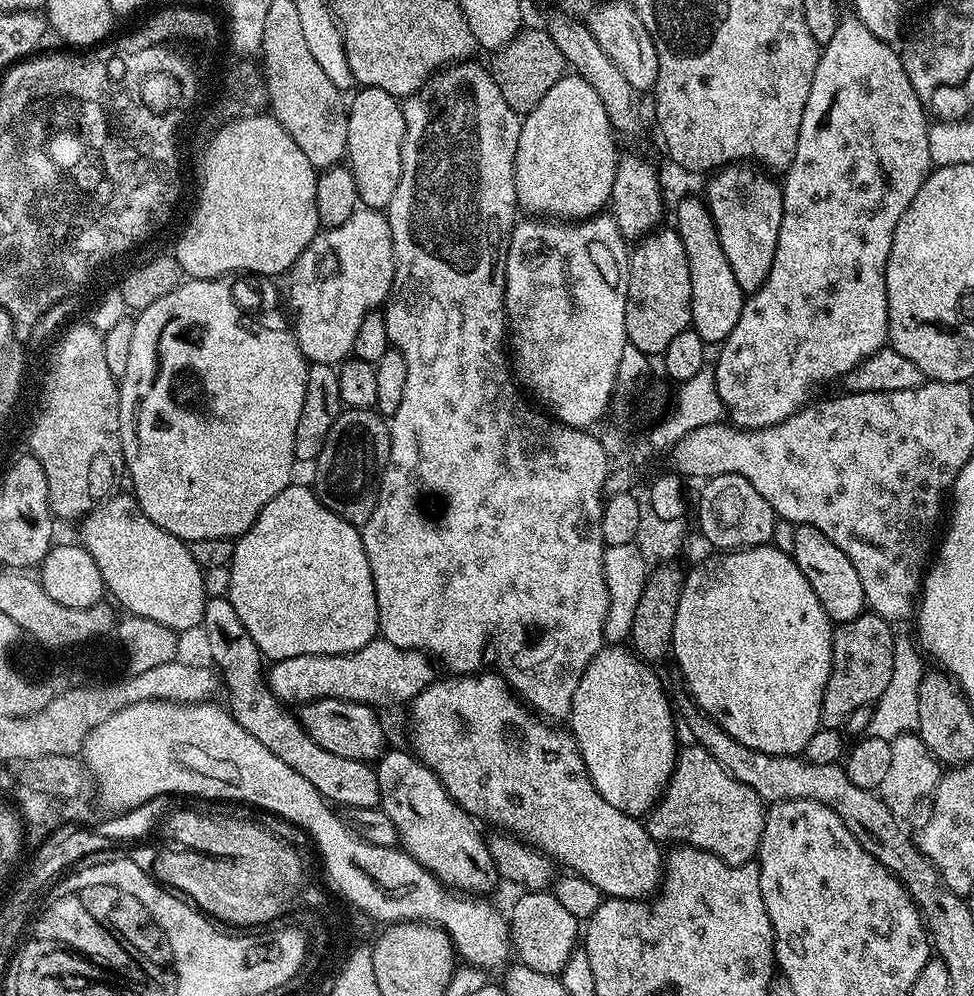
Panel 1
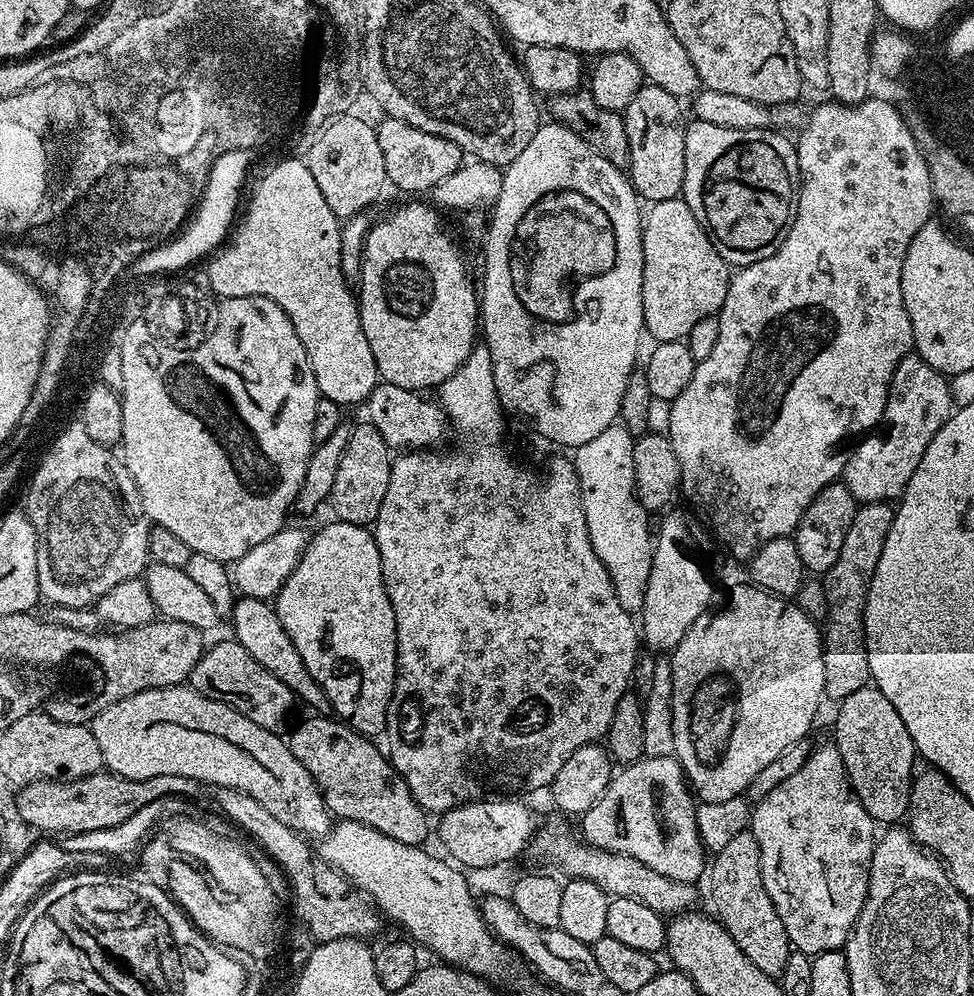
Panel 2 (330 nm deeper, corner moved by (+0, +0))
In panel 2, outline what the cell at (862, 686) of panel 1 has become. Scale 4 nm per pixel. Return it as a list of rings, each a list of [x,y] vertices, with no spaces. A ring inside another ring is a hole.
[[[891,503],[860,504],[854,514],[854,522],[850,522],[850,530],[846,530],[838,562],[834,562],[834,566],[823,573],[828,611],[822,621],[824,694],[829,701],[845,700],[856,690],[869,687],[872,675],[868,647],[864,645],[864,615],[870,582],[874,578],[874,570],[878,570],[878,558],[882,558],[882,546],[886,546],[886,534],[890,534],[893,515]]]

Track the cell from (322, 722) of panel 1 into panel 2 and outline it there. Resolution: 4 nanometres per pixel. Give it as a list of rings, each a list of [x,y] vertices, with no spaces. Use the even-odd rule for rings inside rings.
[[[234,638],[220,640],[213,648],[212,645],[205,647],[202,658],[198,658],[192,671],[190,687],[214,702],[222,702],[238,710],[238,714],[250,718],[254,726],[262,726],[262,730],[280,734],[284,727],[289,727],[288,719],[292,716],[294,703],[290,686],[286,686],[286,682],[278,682],[270,670],[258,666],[258,662],[254,662],[254,658],[250,658],[250,654]]]

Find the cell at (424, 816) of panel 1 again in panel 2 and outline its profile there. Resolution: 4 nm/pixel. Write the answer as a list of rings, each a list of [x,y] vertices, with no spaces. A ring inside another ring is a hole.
[[[240,596],[232,607],[230,623],[236,631],[233,632],[234,639],[246,649],[250,658],[254,658],[254,662],[258,662],[258,666],[270,670],[270,674],[274,674],[278,682],[286,682],[286,686],[290,686],[293,697],[300,699],[301,696],[313,708],[311,710],[313,713],[324,714],[329,711],[330,705],[326,694],[318,686],[316,679],[306,671],[306,662],[302,654],[294,650],[294,642],[290,642],[290,634],[286,634],[282,622],[276,617],[275,607],[269,601]]]

